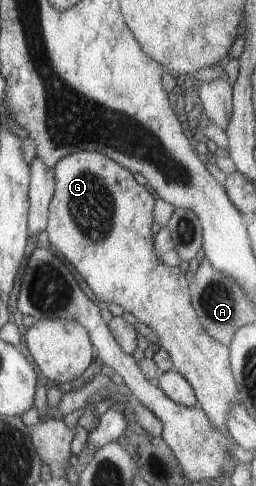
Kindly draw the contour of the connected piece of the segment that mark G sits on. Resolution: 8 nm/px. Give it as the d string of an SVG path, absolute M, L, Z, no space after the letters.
M78 151L55 162L54 192L48 205L46 232L48 240L81 275L93 295L103 303L113 303L128 311L136 321L144 323L155 335L158 344L169 354L172 368L180 373L193 388L197 407L208 417L210 424L227 436L226 415L229 408L239 402L238 389L229 363L229 348L215 341L202 326L190 302L188 281L178 266L167 266L155 256L151 234L151 193L139 185L133 173L99 152Z

